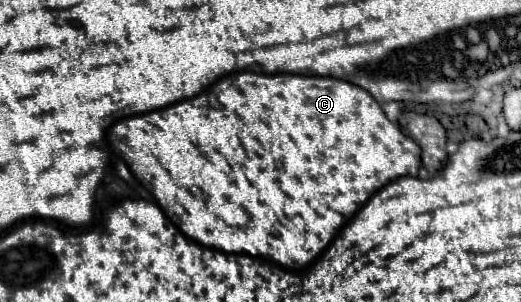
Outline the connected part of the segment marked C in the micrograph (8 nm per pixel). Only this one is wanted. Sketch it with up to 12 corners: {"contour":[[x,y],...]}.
{"contour":[[343,79],[117,121],[189,239],[311,265],[421,149]]}

